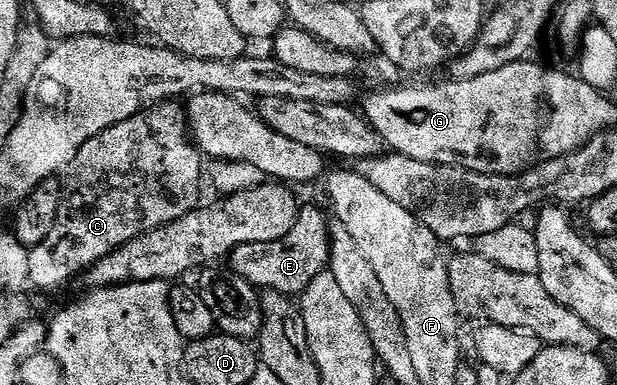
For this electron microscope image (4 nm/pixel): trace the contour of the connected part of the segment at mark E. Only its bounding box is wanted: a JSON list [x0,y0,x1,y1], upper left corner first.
[230,205,330,297]

